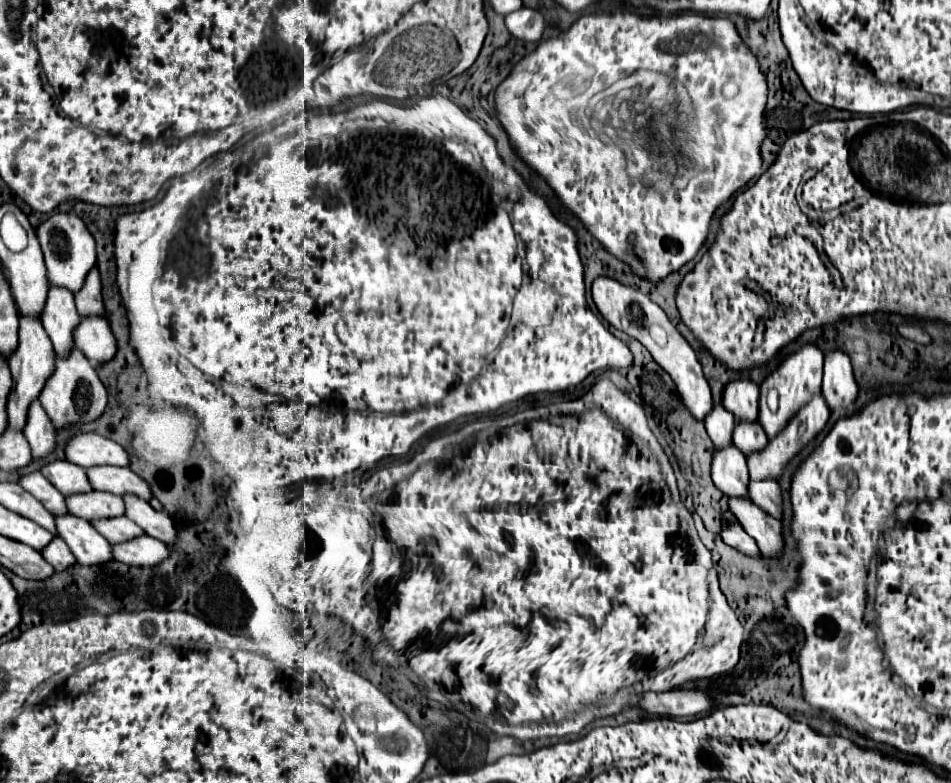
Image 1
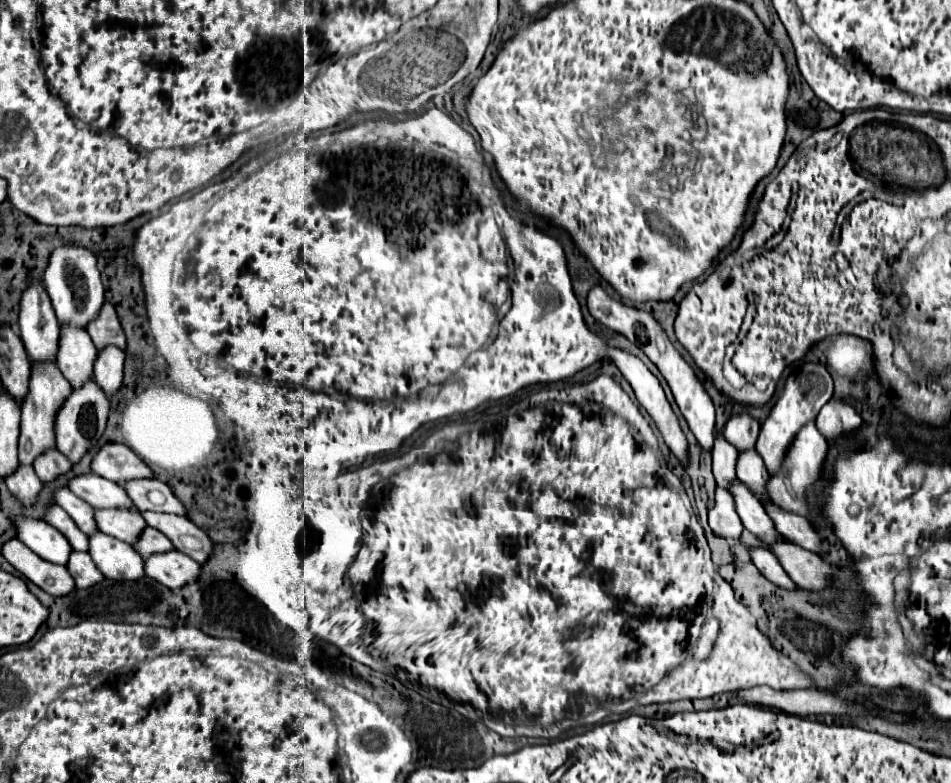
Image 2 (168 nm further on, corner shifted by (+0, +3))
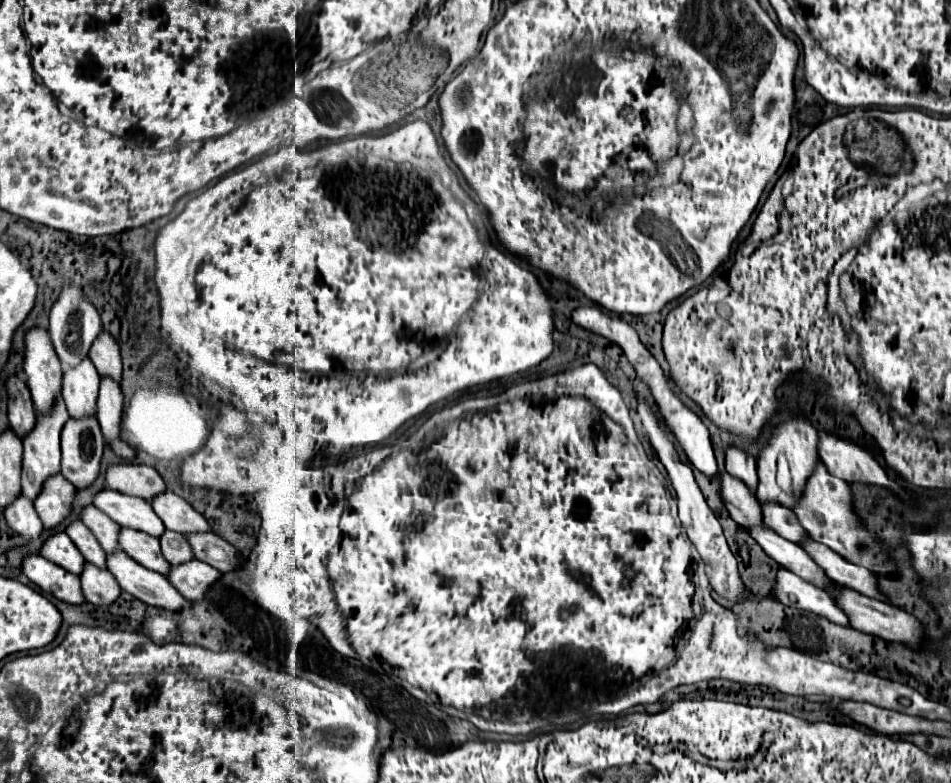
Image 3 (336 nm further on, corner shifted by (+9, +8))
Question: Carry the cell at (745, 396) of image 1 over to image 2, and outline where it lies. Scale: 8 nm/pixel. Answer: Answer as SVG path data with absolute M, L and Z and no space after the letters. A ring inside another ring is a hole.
M742 413L742 415L728 419L724 437L728 439L728 443L732 443L736 447L738 453L744 453L744 451L750 451L756 447L758 431L760 431L758 421L752 419L748 413Z

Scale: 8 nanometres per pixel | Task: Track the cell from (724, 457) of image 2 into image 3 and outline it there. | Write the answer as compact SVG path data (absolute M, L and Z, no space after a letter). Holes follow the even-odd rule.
M719 472L721 478L721 500L725 504L725 508L729 510L731 518L741 524L741 526L753 526L753 524L763 524L761 522L761 506L755 498L755 494L751 494L751 490L747 486L743 486L743 482L739 482L737 478L733 478L727 472Z

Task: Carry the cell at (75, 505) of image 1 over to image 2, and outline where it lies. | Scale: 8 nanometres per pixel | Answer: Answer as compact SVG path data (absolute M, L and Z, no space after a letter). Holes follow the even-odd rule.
M96 511L96 521L102 533L116 537L128 545L140 539L142 531L148 527L138 511Z

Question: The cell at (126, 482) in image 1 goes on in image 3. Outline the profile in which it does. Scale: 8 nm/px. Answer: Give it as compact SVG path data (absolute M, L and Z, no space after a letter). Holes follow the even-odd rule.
M171 490L157 494L151 500L151 508L163 520L167 530L175 530L179 534L209 530L207 520L199 512L195 512L181 496L177 496Z

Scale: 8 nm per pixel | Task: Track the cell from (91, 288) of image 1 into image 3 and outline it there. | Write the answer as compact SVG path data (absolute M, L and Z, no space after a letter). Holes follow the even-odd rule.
M101 330L99 338L91 344L89 358L101 376L111 376L117 382L121 380L119 344L115 342L115 338L111 338L111 334L107 334L107 330Z

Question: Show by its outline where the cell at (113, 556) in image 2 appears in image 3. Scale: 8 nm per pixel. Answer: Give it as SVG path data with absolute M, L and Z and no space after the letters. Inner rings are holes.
M115 550L107 554L107 570L115 576L119 586L133 594L135 598L143 600L151 606L161 606L165 610L181 610L189 604L169 582L163 574L155 574L147 570L139 562L135 562L123 550Z

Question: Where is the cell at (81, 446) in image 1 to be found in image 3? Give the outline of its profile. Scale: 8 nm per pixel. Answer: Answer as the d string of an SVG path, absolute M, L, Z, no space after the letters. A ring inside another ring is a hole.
M137 462L111 464L105 472L105 482L111 490L139 496L143 500L151 500L155 494L165 490L165 482L157 470Z

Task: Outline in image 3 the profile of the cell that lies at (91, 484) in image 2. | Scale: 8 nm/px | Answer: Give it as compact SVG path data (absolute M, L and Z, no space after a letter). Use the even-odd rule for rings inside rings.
M103 488L93 496L93 506L105 512L117 524L143 530L155 538L159 538L165 530L161 518L151 510L151 504L143 498Z

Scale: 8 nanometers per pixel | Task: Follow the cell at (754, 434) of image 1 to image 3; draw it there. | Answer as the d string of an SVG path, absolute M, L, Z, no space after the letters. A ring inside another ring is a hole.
M761 502L761 512L763 512L763 524L773 528L779 536L791 542L801 542L807 538L807 532L799 526L795 514L789 508L777 502Z

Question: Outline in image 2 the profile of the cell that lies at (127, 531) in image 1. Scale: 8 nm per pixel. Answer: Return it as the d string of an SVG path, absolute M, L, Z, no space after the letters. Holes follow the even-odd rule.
M148 527L144 529L144 535L140 535L140 541L136 543L134 547L142 557L150 557L154 553L168 553L168 551L174 551L174 545L172 541L160 533L158 529L154 527Z

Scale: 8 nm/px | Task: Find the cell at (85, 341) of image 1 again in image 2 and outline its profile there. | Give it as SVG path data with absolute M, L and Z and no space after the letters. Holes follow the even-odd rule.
M108 347L98 353L96 359L96 383L106 393L106 397L116 395L122 389L122 369L124 369L124 353L116 347Z

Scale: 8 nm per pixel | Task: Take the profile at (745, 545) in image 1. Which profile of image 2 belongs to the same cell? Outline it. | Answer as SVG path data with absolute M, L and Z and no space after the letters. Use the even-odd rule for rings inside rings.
M752 547L752 549L750 549L750 557L752 557L752 561L756 563L756 567L766 575L766 579L772 581L774 585L778 585L778 587L782 587L782 589L788 589L788 591L798 589L796 583L788 577L788 573L784 571L784 567L780 565L780 561L776 559L776 555L774 555L770 549Z

